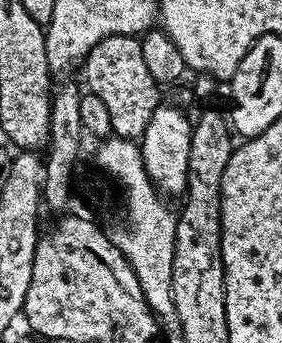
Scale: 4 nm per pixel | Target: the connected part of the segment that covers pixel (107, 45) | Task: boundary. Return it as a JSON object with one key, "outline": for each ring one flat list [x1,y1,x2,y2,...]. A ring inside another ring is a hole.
{"outline":[[113,35,101,39,86,58,84,72,89,94,100,97,112,117,113,134,119,139,131,141,141,140,144,129,148,129,148,121,152,121,152,113,163,102,160,84,148,73,148,65,144,62,144,49,141,38,133,35]]}

